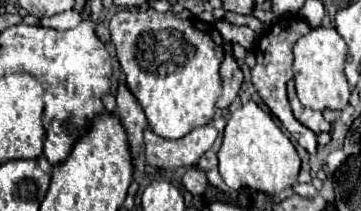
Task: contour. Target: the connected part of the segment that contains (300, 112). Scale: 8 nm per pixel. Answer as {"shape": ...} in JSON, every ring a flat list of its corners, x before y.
{"shape":[[288,87,288,99,290,99,290,105,292,105,292,111,294,111,294,117,306,125,310,131,314,133,322,133,322,131,330,131,330,123,322,117,320,111,312,111,312,109,306,109,298,97,296,97,296,91,294,87]]}

